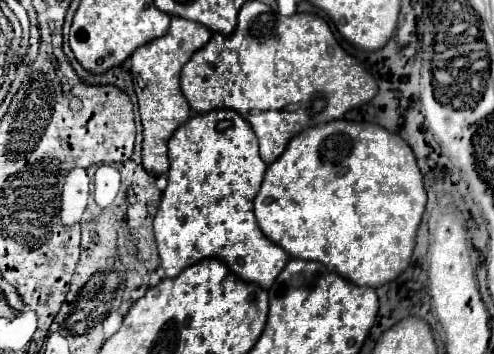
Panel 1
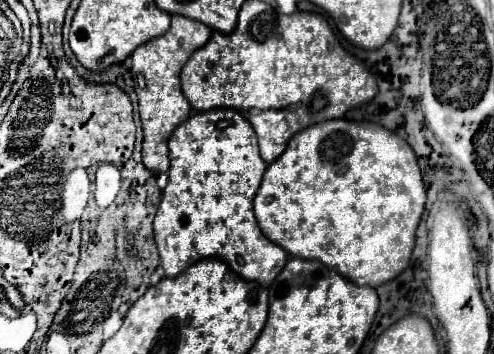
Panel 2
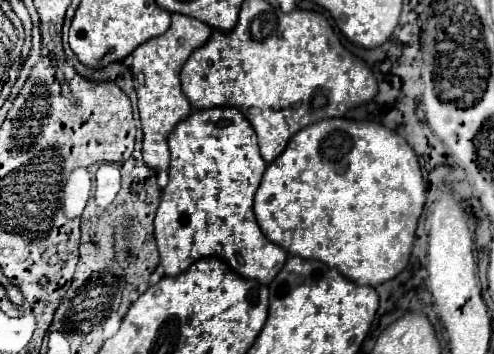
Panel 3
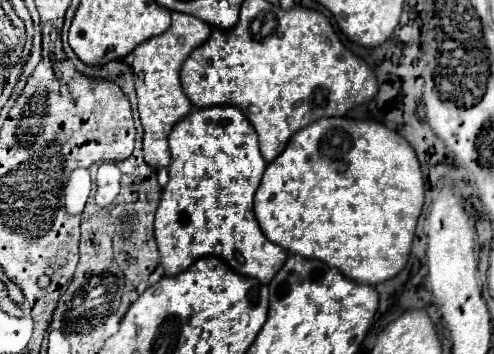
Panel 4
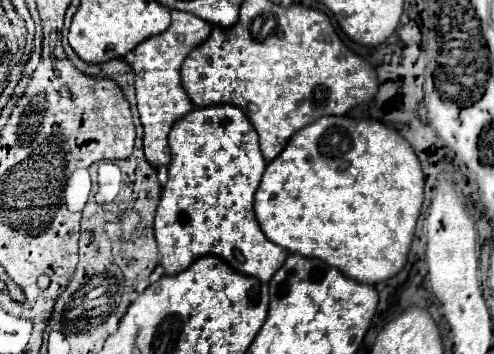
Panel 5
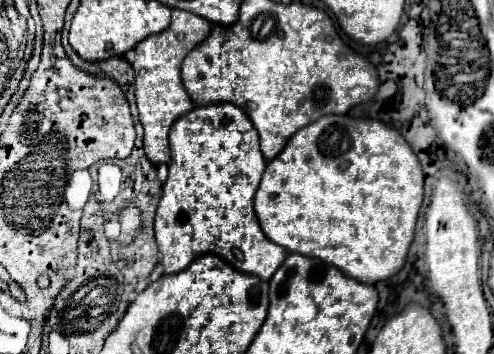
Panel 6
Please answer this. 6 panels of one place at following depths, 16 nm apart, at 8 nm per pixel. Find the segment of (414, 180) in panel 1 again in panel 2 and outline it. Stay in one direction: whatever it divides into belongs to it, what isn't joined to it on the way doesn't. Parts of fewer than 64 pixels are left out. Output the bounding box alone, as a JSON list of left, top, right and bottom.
[254,118,426,288]

